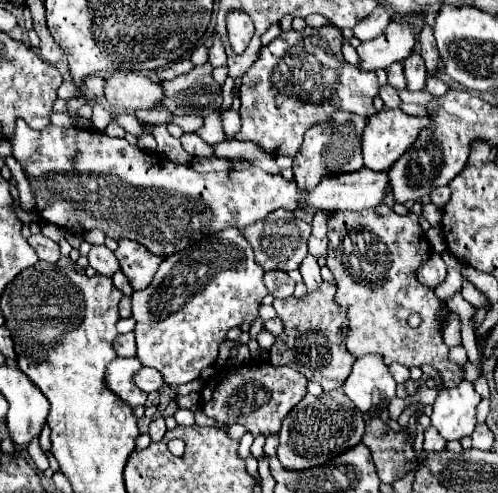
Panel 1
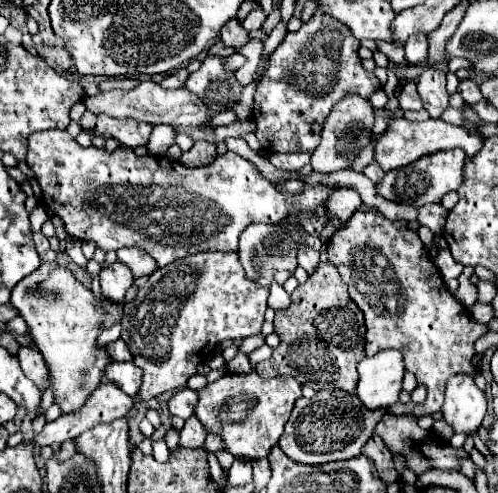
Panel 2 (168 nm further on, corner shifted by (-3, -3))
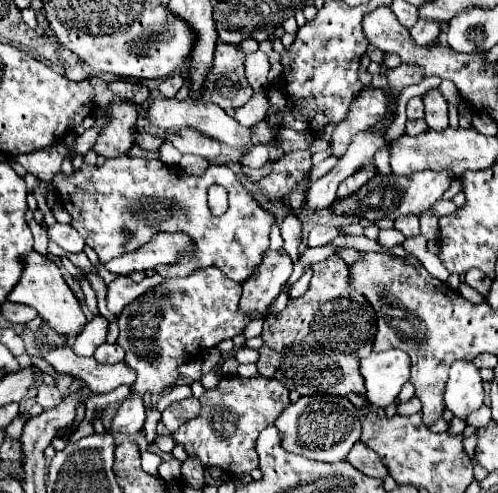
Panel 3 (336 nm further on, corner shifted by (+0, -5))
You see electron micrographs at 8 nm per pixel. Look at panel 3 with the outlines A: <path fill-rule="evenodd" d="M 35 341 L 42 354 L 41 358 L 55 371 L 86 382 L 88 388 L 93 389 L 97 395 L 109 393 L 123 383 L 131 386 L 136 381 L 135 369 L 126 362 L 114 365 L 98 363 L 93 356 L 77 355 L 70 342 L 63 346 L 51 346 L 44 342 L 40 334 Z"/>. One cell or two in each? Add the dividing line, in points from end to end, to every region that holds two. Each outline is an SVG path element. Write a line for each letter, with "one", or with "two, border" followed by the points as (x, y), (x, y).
A: one

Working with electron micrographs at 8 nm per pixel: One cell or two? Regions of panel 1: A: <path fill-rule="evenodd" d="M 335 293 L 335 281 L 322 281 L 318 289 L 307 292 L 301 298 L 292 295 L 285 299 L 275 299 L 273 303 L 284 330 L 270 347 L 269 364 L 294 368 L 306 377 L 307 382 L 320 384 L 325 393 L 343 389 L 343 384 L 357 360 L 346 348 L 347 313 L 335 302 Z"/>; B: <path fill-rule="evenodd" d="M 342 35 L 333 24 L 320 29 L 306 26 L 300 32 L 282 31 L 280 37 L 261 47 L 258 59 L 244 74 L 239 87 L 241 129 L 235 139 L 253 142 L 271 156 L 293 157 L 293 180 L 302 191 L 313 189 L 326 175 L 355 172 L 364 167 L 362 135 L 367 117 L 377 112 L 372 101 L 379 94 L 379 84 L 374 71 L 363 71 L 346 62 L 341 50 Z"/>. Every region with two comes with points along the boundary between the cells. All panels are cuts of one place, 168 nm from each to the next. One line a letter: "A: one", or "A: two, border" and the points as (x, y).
A: one
B: two, border (367, 116), (334, 109), (328, 118), (314, 123), (304, 133), (301, 145), (293, 157)

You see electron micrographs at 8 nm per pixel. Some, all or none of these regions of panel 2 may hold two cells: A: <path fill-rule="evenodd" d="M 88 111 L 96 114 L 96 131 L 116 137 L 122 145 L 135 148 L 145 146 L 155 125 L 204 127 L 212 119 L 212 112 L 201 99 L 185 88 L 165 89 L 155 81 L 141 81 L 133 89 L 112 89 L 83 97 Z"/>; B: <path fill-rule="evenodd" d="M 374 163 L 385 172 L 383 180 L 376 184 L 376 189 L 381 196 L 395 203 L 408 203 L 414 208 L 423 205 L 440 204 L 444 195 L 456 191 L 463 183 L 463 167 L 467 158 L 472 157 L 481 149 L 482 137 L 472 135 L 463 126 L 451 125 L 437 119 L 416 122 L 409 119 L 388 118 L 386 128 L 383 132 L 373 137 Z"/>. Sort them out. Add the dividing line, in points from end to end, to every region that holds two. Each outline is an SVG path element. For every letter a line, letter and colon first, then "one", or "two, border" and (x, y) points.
A: two, border (96, 114), (104, 112), (116, 118), (130, 117), (149, 122), (153, 126)
B: two, border (468, 156), (459, 147), (439, 149), (424, 154), (405, 166), (392, 168), (385, 172)

